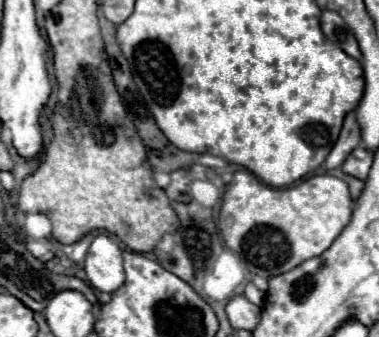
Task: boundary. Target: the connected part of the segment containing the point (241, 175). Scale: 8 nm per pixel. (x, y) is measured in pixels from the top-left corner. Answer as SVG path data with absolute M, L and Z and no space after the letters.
M238 170L230 186L226 186L218 228L226 246L252 266L248 268L252 274L270 278L320 256L350 222L350 216L352 198L348 184L336 176L320 174L290 188L272 188L252 172Z

